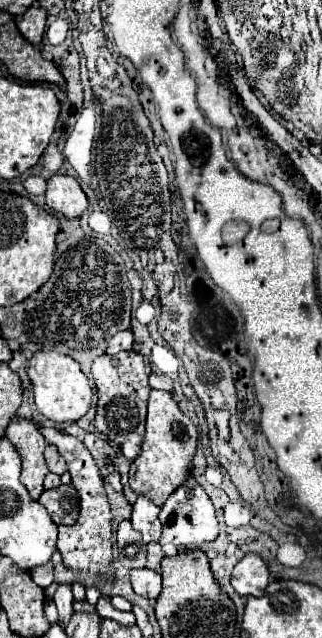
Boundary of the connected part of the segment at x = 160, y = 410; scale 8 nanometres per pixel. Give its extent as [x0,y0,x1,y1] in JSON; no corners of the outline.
[129,389,197,505]

